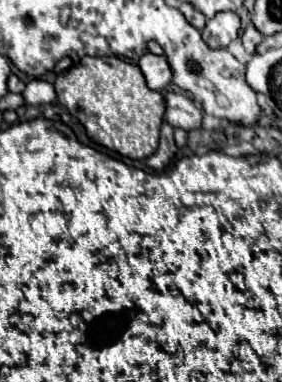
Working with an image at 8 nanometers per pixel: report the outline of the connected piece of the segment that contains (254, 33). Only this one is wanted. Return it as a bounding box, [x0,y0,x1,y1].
[243,25,263,53]

